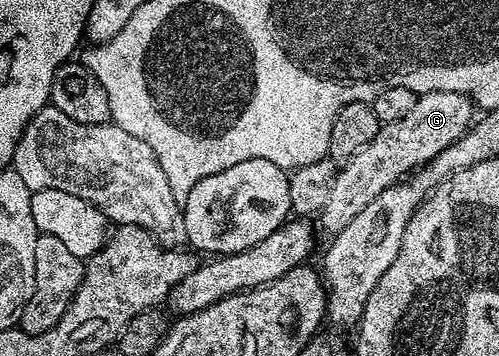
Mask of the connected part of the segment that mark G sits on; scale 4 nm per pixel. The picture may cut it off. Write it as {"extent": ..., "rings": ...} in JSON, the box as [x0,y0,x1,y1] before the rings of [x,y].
{"extent":[319,92,475,232],"rings":[[[431,92],[420,95],[415,108],[411,108],[411,112],[407,112],[407,116],[403,116],[401,122],[384,123],[381,131],[375,136],[375,140],[371,140],[371,144],[367,144],[355,156],[351,156],[348,162],[338,169],[337,178],[331,188],[331,197],[319,215],[320,221],[325,221],[330,226],[330,231],[333,232],[347,228],[347,224],[351,224],[351,220],[359,216],[359,212],[363,212],[363,208],[367,208],[367,204],[371,204],[371,200],[379,196],[379,192],[402,181],[406,176],[412,175],[418,168],[426,166],[432,158],[439,156],[443,148],[455,144],[455,140],[459,140],[474,121],[473,110],[475,111],[475,103],[467,94]]]}

